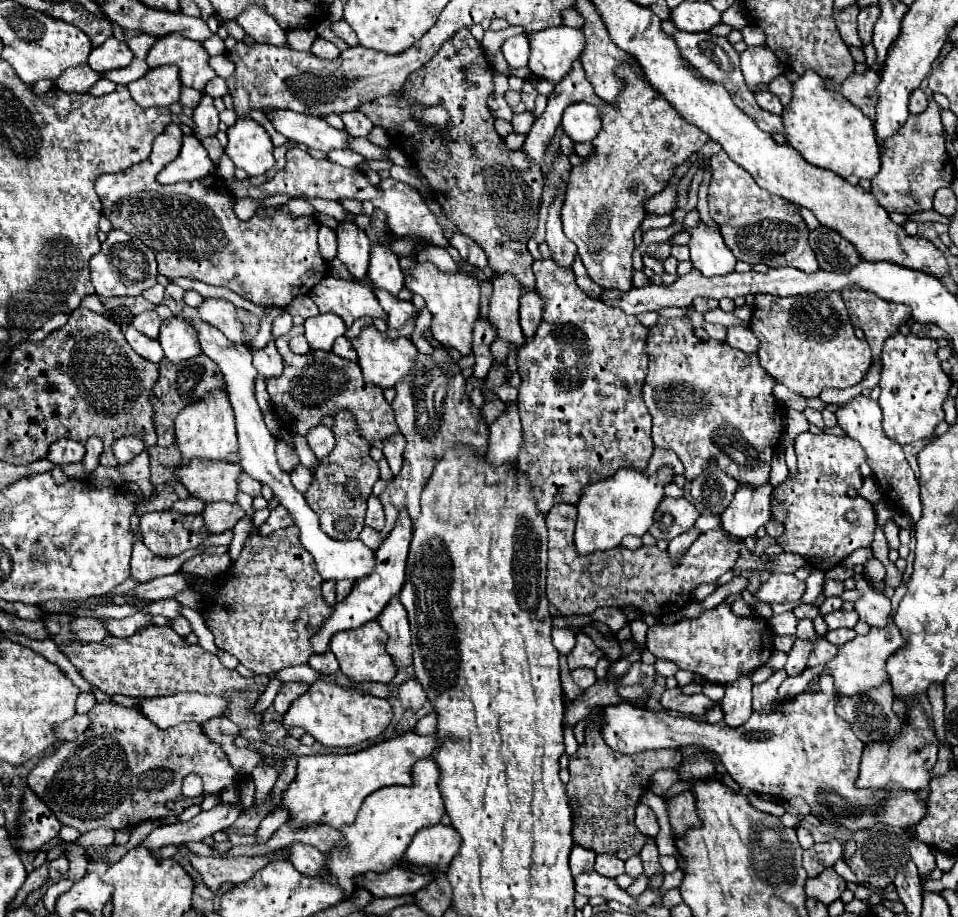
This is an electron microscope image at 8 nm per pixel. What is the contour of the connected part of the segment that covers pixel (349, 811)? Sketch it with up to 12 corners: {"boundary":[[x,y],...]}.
{"boundary":[[415,730],[355,754],[297,758],[291,824],[351,824],[403,784],[439,736]]}

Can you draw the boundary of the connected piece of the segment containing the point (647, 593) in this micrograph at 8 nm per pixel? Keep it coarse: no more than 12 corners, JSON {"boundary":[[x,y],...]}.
{"boundary":[[577,508],[547,514],[547,596],[563,616],[599,606],[677,614],[735,566],[721,528],[679,564],[657,546],[579,556]]}

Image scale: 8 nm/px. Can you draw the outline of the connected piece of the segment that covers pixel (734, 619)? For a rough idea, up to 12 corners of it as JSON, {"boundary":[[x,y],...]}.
{"boundary":[[727,602],[655,624],[647,650],[729,684],[763,666],[775,632]]}

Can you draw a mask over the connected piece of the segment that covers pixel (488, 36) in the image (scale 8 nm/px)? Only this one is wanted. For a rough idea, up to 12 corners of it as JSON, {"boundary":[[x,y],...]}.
{"boundary":[[521,26],[499,32],[487,30],[481,46],[487,56],[501,48],[507,38],[523,34]]}

